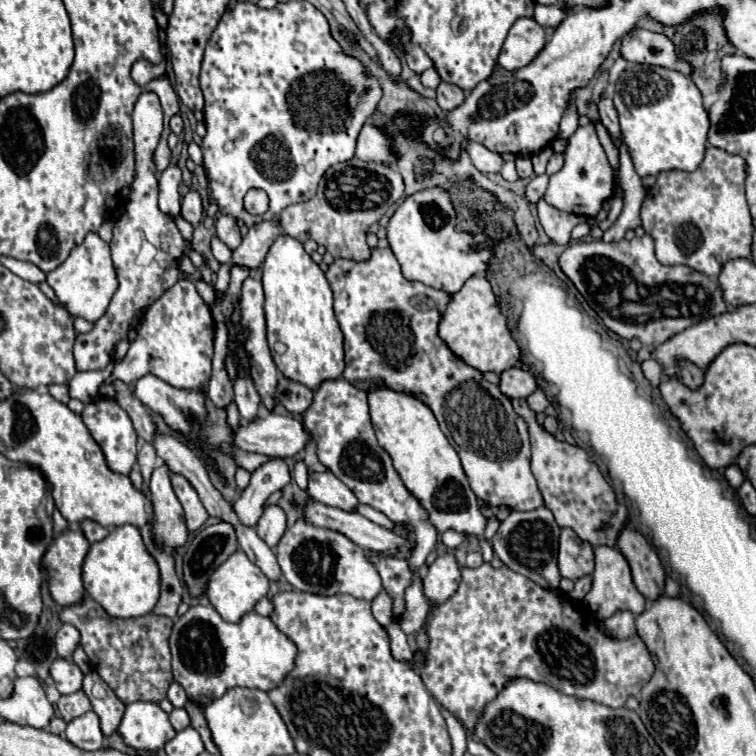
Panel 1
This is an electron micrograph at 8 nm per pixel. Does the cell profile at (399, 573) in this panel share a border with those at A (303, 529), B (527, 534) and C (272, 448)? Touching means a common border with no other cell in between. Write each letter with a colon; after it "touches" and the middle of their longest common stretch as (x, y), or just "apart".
A: touches (376, 569)
B: apart
C: apart

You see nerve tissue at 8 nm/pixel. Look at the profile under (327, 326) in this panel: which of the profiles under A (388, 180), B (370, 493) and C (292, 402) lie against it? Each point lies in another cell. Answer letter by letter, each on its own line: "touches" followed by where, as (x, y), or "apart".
A: touches (293, 237)
B: touches (327, 380)
C: touches (296, 381)

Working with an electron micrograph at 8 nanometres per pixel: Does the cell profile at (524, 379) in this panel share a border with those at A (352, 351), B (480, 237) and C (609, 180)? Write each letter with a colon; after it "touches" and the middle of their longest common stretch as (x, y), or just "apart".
A: touches (503, 393)
B: apart
C: apart

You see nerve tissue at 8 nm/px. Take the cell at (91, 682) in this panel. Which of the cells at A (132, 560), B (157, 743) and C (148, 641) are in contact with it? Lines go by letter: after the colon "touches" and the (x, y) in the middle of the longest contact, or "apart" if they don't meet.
A: apart
B: touches (121, 719)
C: touches (109, 687)

